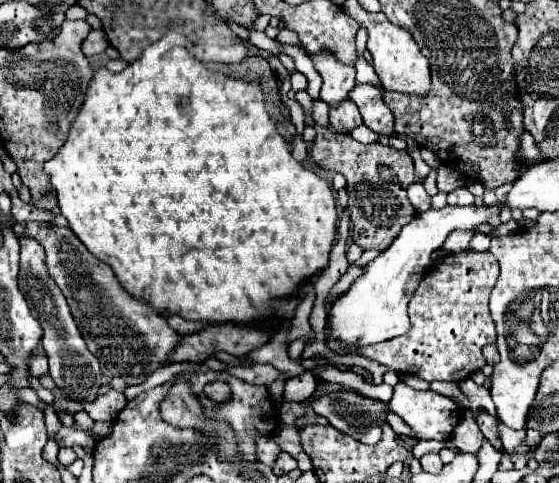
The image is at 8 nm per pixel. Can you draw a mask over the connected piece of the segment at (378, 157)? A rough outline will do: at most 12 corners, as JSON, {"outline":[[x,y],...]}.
{"outline":[[314,124],[308,160],[346,178],[354,242],[386,246],[416,210],[410,154]]}

